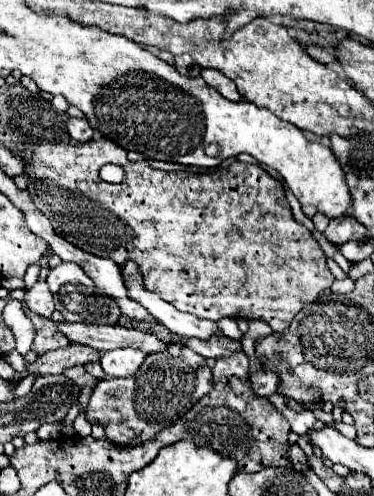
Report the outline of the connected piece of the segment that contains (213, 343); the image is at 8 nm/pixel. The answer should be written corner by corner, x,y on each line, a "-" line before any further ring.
172,335
172,343
180,343
182,347
188,347
202,357
214,357
214,359
242,349
240,341
232,341
228,337
216,337
216,335
212,335
212,339
190,339
190,337

